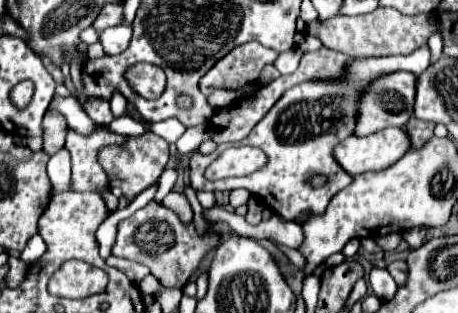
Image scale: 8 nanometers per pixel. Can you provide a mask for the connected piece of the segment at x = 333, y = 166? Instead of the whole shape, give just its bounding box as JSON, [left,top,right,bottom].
[189,45,431,221]

